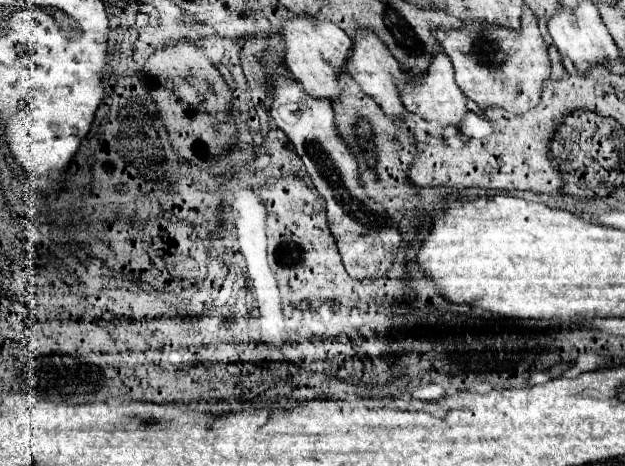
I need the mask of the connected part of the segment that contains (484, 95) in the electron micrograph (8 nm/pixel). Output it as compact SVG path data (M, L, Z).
M528 6L522 8L522 18L520 20L522 20L520 30L512 30L512 28L506 28L506 26L500 26L500 24L486 24L486 26L478 24L476 32L468 30L468 28L450 28L450 30L434 28L432 30L434 38L438 38L444 52L450 56L450 60L454 64L456 84L480 108L488 108L488 106L498 104L498 106L502 106L502 108L506 108L514 114L522 114L522 112L526 112L526 110L530 110L538 104L542 82L548 80L548 76L550 76L548 50L546 50L546 44L540 36L536 16L532 14L532 10Z

